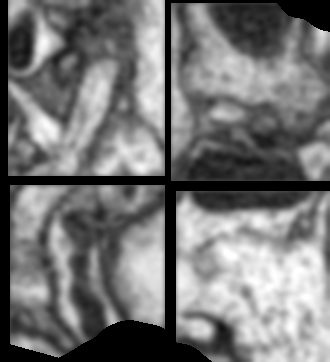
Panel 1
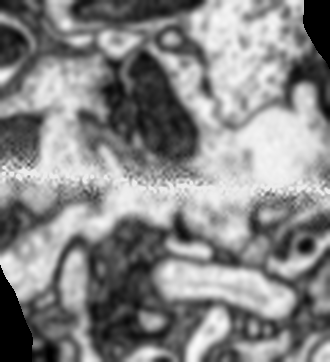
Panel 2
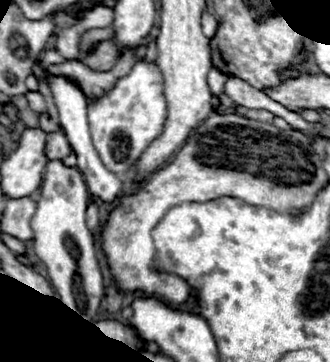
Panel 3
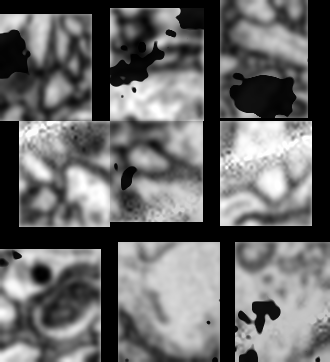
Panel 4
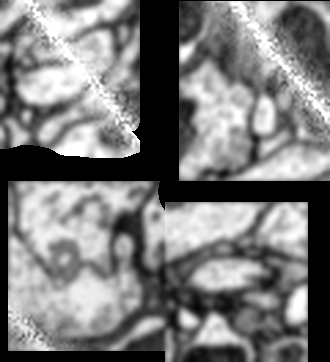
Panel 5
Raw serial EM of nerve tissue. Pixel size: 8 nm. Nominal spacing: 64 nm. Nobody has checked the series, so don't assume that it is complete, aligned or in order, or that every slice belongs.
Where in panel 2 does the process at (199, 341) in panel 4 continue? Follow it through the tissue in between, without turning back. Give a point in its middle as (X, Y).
(278, 158)

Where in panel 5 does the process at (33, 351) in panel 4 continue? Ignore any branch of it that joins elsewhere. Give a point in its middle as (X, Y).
(287, 356)

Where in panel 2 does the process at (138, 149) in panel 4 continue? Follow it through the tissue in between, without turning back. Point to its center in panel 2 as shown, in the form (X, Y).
(172, 40)

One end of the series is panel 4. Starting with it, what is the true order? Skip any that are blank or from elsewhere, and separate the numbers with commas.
4, 2, 1, 5, 3

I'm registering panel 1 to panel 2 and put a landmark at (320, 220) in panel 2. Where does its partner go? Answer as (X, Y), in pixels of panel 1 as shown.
(83, 262)

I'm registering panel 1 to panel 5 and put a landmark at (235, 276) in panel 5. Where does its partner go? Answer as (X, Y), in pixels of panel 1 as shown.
(96, 76)

